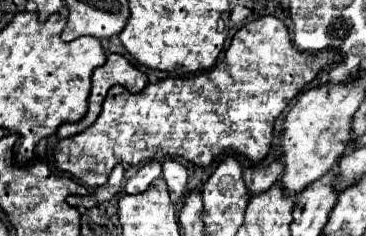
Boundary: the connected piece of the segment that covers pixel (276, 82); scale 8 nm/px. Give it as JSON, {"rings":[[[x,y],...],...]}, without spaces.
{"rings":[[[261,16],[239,28],[219,64],[203,74],[185,78],[165,78],[157,84],[147,84],[143,92],[131,94],[123,86],[113,86],[107,92],[99,118],[81,134],[59,140],[55,146],[55,162],[59,170],[73,174],[87,186],[103,186],[117,164],[141,164],[153,160],[157,152],[171,158],[185,158],[197,166],[211,166],[217,156],[233,152],[247,162],[261,162],[271,146],[273,124],[287,104],[317,76],[325,66],[317,60],[319,54],[299,52],[287,32],[287,26],[275,16]]]}

